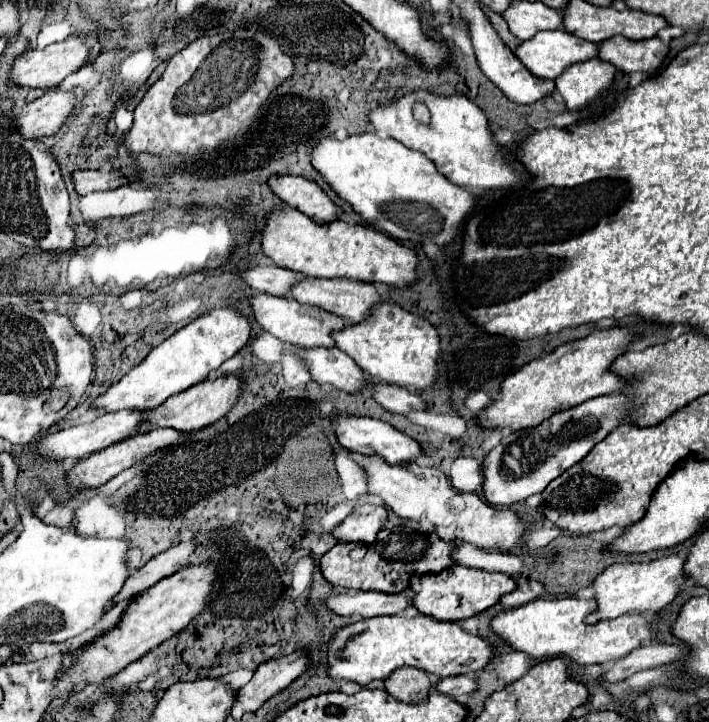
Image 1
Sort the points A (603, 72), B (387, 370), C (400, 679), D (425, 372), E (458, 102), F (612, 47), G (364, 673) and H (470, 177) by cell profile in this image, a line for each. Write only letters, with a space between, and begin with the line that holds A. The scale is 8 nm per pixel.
A
B D
C
E H
F
G

